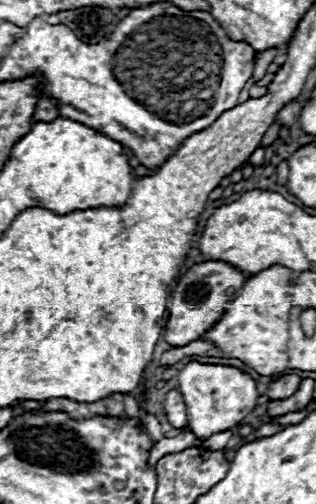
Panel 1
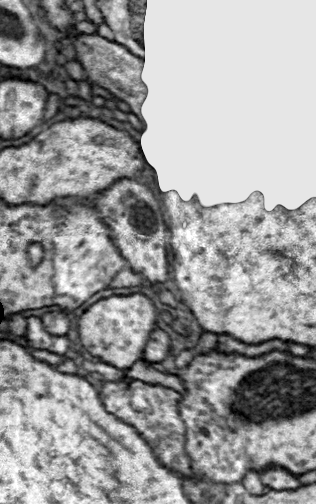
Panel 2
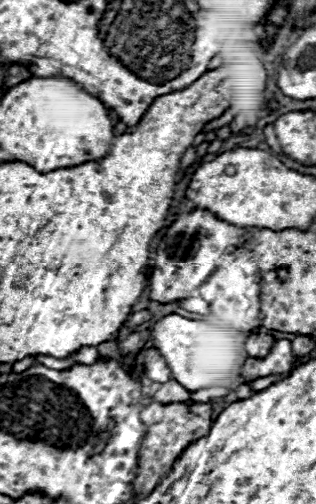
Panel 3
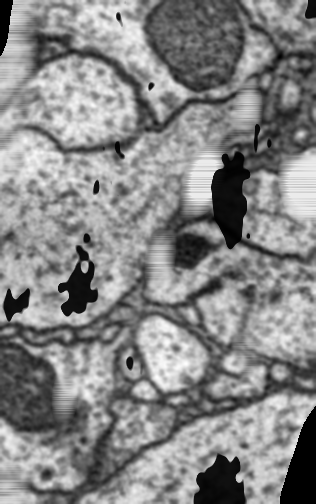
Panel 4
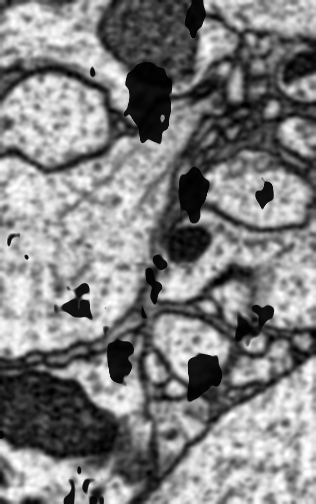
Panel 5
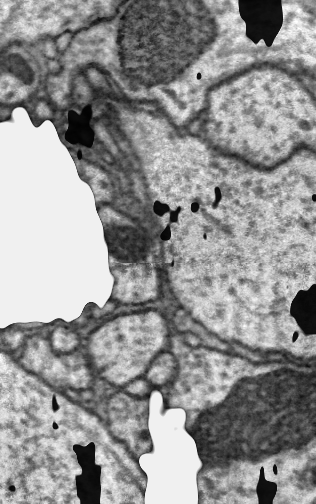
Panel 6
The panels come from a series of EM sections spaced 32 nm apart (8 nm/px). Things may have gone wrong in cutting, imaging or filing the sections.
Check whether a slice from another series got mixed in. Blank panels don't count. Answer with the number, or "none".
none

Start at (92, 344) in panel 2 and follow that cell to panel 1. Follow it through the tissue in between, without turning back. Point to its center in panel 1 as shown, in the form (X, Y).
(216, 399)

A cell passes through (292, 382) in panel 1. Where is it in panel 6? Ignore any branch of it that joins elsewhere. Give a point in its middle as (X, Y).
(64, 340)

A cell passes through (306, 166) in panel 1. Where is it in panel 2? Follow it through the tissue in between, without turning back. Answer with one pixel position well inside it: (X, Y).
(19, 105)

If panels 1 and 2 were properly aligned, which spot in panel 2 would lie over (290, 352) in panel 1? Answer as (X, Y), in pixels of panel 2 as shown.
(51, 289)

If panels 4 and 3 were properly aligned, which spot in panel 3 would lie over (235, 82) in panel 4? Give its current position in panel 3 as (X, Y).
(197, 70)

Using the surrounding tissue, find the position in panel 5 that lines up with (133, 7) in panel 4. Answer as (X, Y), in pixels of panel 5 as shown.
(82, 18)

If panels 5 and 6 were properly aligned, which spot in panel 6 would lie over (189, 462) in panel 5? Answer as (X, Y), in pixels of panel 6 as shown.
(126, 462)

